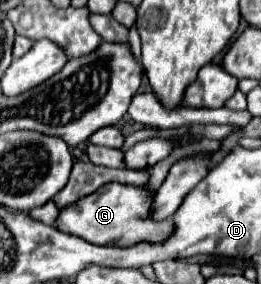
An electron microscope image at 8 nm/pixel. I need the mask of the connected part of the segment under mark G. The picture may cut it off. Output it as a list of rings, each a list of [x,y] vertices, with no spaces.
[[[105,184],[99,190],[95,190],[89,196],[79,198],[75,204],[65,206],[57,216],[57,228],[61,232],[69,232],[75,236],[85,238],[91,244],[101,246],[133,246],[143,240],[161,240],[171,230],[173,224],[169,220],[165,222],[153,222],[149,220],[149,204],[151,198],[145,192],[145,188],[125,186],[125,184]]]

